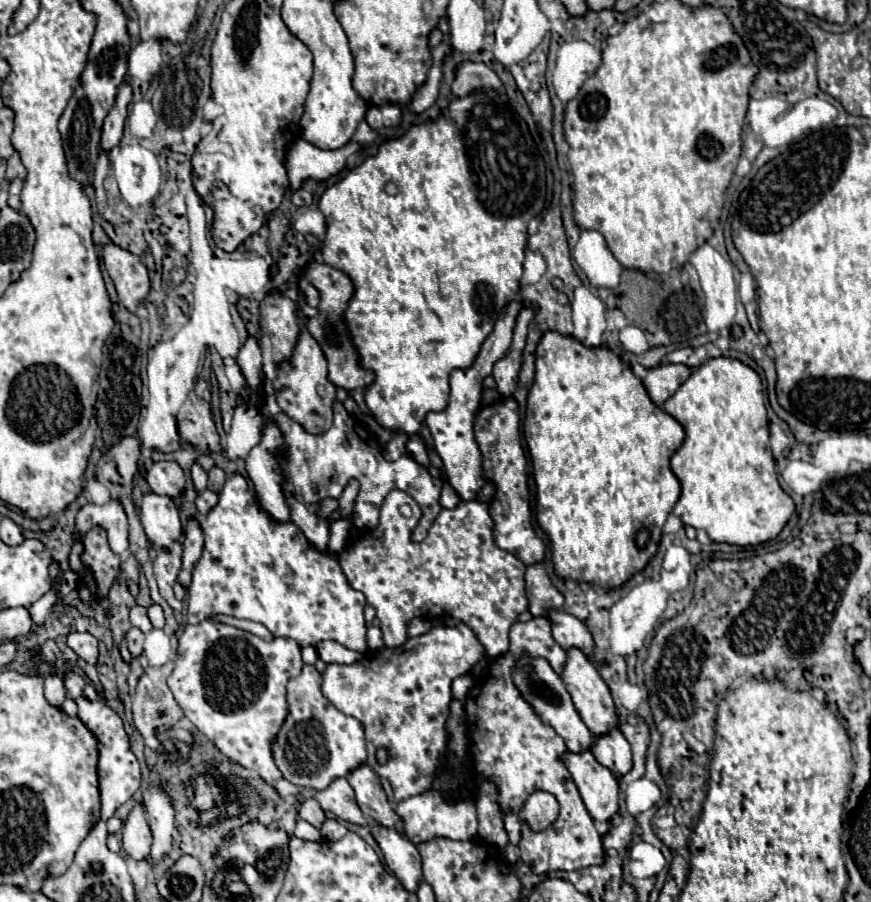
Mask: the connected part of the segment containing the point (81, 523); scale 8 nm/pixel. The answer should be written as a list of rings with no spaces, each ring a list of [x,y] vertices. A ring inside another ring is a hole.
[[[108,502],[104,506],[82,506],[76,514],[76,530],[86,534],[92,526],[102,526],[108,532],[112,552],[122,554],[128,550],[128,520],[120,502]]]

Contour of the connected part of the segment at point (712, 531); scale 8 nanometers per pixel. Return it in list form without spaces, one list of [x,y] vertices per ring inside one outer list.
[[[712,358],[700,368],[696,368],[690,378],[676,390],[672,398],[664,402],[664,412],[668,412],[674,420],[678,420],[686,432],[684,444],[676,450],[672,456],[672,472],[680,480],[682,494],[676,502],[676,516],[686,524],[694,528],[702,528],[708,532],[708,536],[714,542],[728,542],[738,546],[758,544],[758,542],[734,542],[740,528],[744,524],[752,524],[758,518],[760,502],[750,504],[756,496],[758,500],[764,494],[768,476],[774,476],[774,486],[778,484],[778,472],[776,462],[772,458],[770,442],[768,442],[768,418],[766,418],[766,406],[764,406],[764,394],[762,394],[762,382],[760,376],[746,364],[734,358]]]

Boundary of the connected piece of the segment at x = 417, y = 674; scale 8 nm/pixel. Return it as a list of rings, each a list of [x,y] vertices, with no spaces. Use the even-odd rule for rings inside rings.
[[[436,626],[428,630],[424,636],[408,638],[402,646],[396,648],[380,648],[364,654],[356,664],[328,664],[322,672],[322,694],[344,714],[358,718],[364,724],[366,732],[366,748],[368,748],[368,764],[386,778],[394,788],[394,804],[416,796],[420,792],[428,792],[432,788],[432,780],[436,770],[440,768],[446,752],[448,752],[448,736],[446,736],[446,718],[450,714],[452,702],[452,682],[458,676],[468,674],[478,660],[484,656],[484,646],[478,642],[476,634],[466,626]],[[386,748],[388,760],[386,764],[378,764],[376,750]]]

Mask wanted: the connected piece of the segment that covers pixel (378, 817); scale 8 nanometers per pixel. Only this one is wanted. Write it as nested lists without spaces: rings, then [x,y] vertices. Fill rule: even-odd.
[[[360,764],[360,768],[354,768],[346,780],[356,792],[356,802],[366,816],[366,820],[374,820],[386,828],[394,828],[402,834],[402,820],[394,812],[392,804],[386,798],[386,792],[380,784],[380,776],[372,772],[368,764]]]

